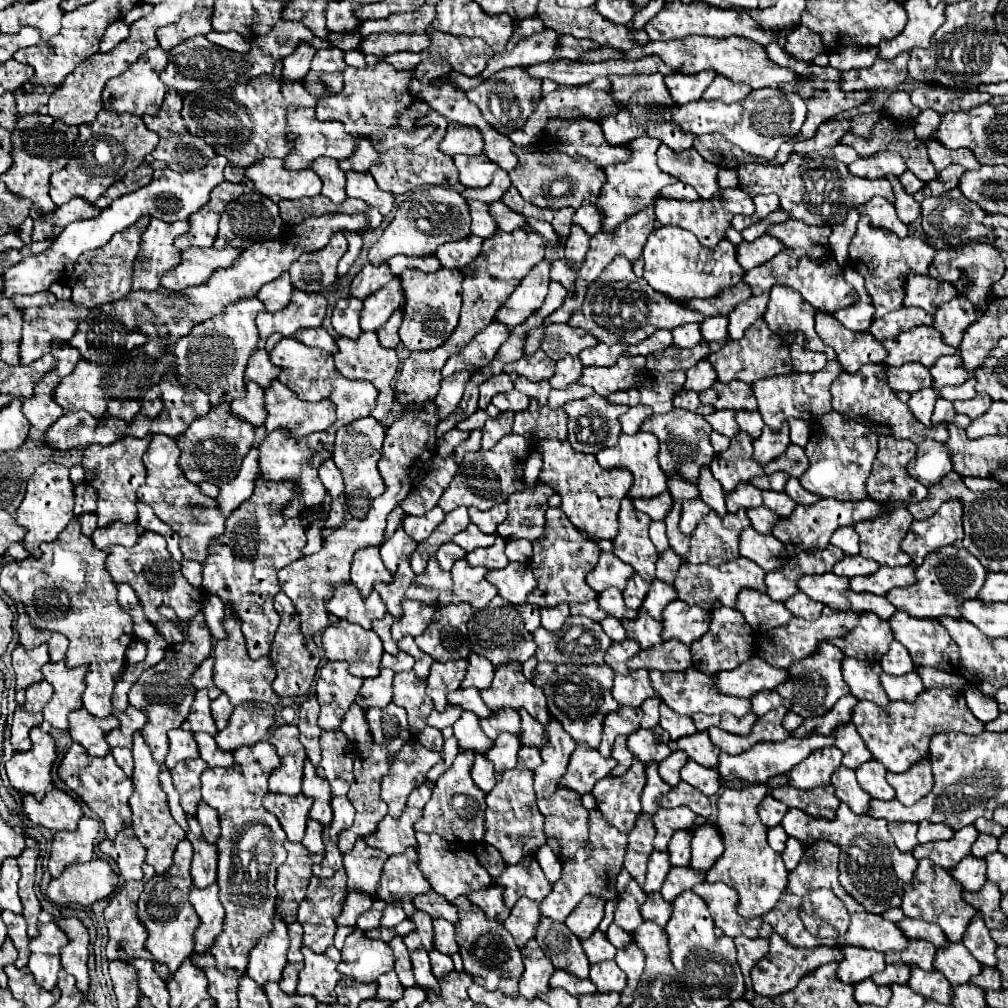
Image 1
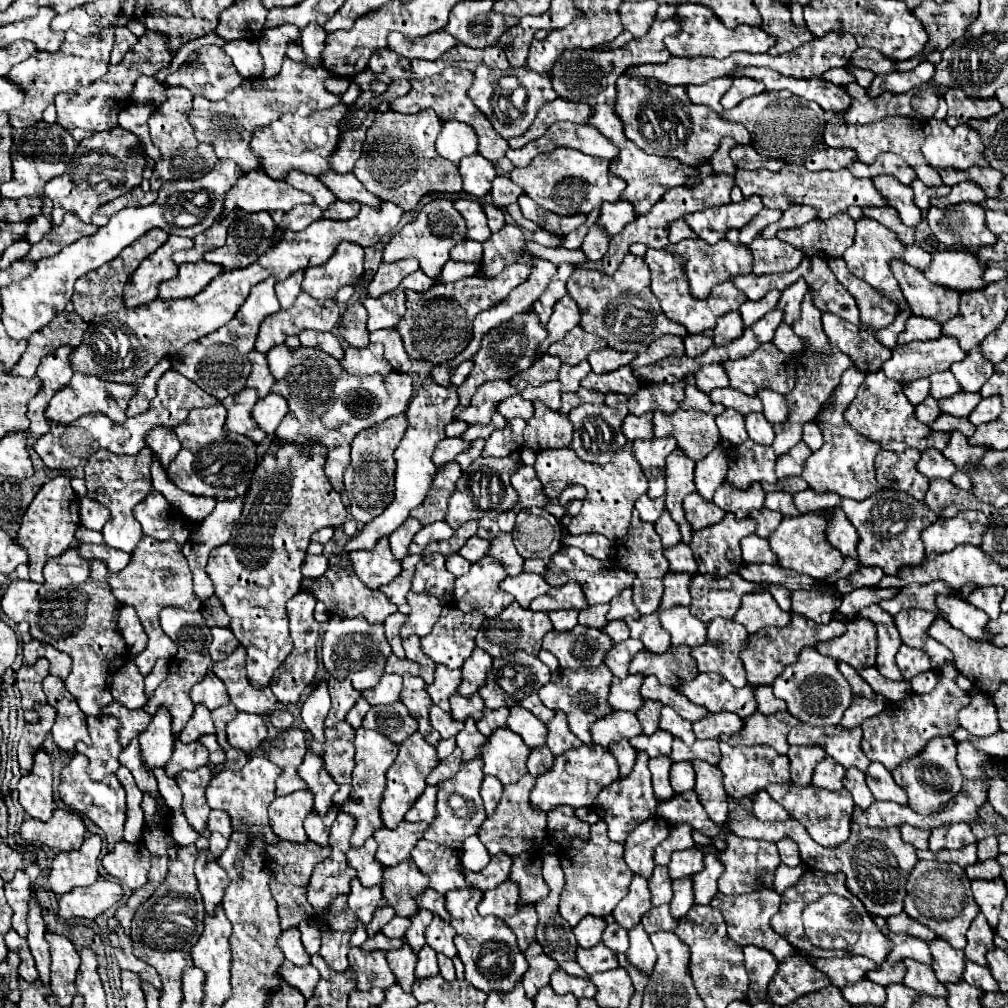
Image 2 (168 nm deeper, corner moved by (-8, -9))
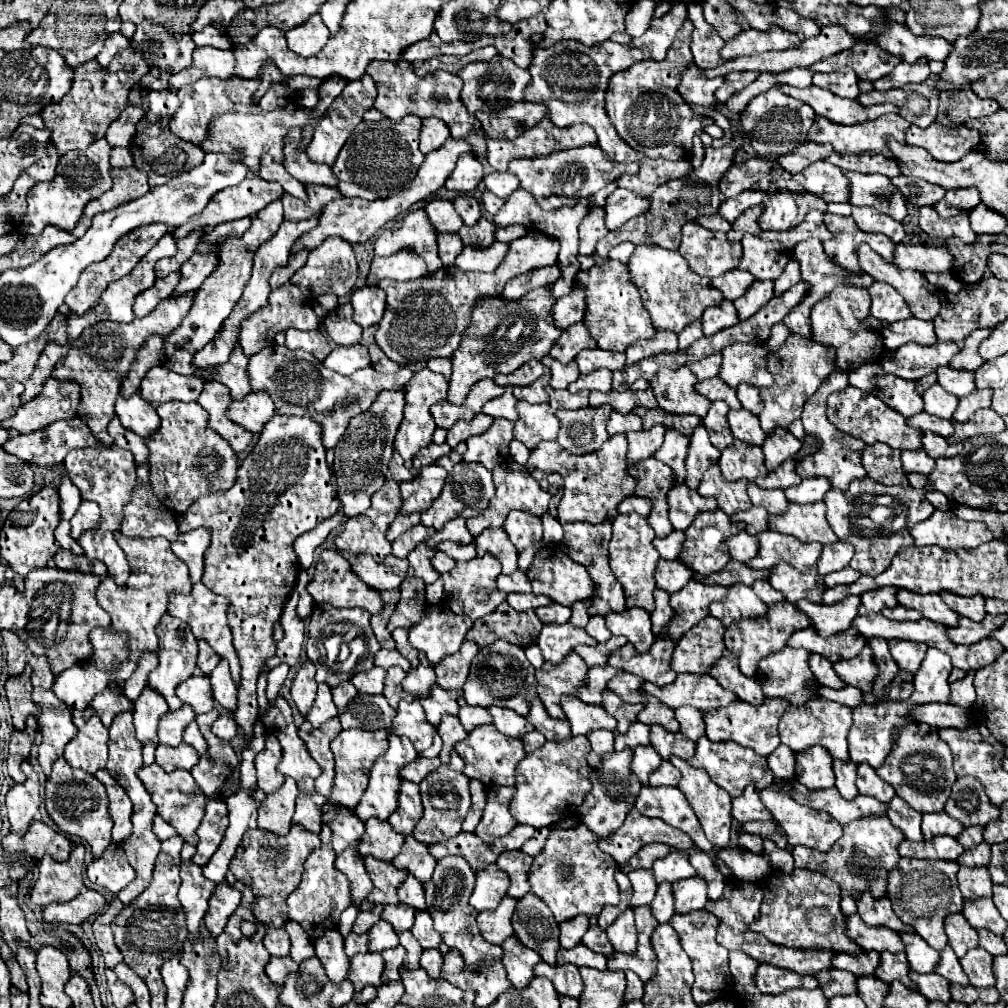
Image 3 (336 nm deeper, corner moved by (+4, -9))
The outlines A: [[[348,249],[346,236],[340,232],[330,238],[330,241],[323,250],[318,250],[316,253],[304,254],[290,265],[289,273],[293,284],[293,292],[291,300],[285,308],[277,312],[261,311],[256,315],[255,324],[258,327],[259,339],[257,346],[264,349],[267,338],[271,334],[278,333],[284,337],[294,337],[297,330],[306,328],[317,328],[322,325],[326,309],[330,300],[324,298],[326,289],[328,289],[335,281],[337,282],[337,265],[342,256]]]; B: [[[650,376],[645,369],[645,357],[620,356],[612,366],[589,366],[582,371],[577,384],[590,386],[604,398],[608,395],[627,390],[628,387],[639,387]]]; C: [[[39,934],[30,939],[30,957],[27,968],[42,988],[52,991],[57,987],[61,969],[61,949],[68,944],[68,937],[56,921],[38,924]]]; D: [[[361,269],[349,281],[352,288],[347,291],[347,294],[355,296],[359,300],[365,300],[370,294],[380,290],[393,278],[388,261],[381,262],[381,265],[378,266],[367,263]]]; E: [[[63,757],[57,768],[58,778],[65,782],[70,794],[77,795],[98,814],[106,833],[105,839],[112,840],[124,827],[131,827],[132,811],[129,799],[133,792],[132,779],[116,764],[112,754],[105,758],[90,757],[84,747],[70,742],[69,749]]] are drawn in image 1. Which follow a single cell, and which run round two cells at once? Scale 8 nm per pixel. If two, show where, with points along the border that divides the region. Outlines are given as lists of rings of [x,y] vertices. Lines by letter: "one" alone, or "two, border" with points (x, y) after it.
A: two, border (293, 289), (308, 291), (323, 293)
B: one
C: one
D: one
E: one

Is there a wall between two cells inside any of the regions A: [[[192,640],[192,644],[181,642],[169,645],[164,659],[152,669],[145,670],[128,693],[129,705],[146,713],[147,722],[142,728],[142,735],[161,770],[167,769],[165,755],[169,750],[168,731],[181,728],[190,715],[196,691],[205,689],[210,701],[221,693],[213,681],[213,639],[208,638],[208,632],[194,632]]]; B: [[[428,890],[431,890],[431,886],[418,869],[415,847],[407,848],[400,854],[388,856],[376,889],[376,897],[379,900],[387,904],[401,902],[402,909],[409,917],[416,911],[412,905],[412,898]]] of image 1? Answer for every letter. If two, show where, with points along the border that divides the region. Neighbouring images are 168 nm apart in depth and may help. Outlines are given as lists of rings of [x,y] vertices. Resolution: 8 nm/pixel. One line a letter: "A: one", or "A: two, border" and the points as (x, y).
A: two, border (211, 655), (206, 657), (192, 671), (188, 679), (188, 682), (196, 690)
B: one

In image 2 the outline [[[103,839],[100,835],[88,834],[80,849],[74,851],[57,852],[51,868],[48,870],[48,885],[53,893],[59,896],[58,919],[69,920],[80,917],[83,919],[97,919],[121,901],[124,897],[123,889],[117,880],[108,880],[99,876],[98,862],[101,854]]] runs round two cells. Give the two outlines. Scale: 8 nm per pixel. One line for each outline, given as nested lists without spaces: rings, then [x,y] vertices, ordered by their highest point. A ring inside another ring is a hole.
[[[88,834],[80,849],[56,853],[47,877],[54,894],[67,894],[74,887],[88,887],[98,880],[102,841],[100,835]]]
[[[102,876],[88,887],[74,887],[67,894],[59,895],[58,919],[80,917],[95,920],[121,901],[124,897],[122,890],[117,880],[104,879]]]

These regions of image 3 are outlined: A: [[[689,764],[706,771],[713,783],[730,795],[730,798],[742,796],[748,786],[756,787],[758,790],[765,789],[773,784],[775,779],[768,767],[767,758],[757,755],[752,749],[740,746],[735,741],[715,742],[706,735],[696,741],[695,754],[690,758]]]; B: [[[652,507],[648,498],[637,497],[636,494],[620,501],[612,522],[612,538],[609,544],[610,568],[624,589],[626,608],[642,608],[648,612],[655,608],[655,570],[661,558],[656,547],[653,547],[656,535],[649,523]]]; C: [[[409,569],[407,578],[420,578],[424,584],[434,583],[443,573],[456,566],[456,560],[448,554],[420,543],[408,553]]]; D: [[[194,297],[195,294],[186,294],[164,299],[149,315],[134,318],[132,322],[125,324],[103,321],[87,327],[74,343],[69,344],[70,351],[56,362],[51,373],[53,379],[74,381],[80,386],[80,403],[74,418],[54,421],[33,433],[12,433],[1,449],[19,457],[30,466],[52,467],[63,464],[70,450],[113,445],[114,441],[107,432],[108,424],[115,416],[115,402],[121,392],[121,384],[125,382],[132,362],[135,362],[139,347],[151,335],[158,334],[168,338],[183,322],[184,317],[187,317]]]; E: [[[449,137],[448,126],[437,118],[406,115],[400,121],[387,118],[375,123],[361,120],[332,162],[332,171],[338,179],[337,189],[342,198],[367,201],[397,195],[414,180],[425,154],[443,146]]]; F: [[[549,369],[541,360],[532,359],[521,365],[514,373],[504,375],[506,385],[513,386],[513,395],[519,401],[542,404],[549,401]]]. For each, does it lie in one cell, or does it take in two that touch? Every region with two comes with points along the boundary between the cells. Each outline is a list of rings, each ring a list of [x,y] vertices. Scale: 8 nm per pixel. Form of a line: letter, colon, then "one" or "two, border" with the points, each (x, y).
A: one
B: two, border (617, 514), (639, 513), (648, 518)
C: two, border (436, 549), (430, 561), (431, 566), (440, 575)
D: two, border (75, 416), (86, 425), (101, 444)
E: two, border (421, 119), (418, 147), (424, 154)
F: two, border (548, 374), (542, 374), (529, 384), (513, 386)

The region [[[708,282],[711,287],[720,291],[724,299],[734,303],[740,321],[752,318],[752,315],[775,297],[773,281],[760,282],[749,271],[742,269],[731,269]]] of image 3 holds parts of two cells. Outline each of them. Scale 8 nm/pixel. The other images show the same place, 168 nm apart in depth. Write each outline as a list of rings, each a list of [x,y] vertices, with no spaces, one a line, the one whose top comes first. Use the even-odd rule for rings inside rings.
[[[735,268],[720,275],[720,277],[712,278],[708,282],[711,287],[720,291],[724,299],[733,302],[744,295],[754,280],[755,278],[749,274],[749,271]]]
[[[754,280],[744,295],[733,301],[740,321],[752,318],[752,315],[775,297],[774,286],[773,281]]]

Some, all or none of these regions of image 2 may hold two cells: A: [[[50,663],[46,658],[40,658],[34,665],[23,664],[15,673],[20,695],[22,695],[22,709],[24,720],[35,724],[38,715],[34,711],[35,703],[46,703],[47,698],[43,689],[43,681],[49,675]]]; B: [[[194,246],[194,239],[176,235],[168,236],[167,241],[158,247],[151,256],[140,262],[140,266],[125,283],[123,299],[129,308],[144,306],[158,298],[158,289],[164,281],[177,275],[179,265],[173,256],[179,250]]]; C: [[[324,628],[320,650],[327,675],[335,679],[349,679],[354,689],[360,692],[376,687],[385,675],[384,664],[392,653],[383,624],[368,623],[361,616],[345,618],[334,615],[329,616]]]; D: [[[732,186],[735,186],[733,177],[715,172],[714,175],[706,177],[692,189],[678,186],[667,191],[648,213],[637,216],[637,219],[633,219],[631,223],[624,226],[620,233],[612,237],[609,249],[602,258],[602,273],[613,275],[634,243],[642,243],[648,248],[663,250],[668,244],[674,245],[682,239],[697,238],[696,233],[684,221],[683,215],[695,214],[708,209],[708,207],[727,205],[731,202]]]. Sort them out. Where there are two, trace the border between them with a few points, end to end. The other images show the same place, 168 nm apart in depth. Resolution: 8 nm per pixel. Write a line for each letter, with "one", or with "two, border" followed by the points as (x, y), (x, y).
A: one
B: one
C: one
D: two, border (682, 217), (678, 218), (667, 229), (667, 240), (669, 243)

